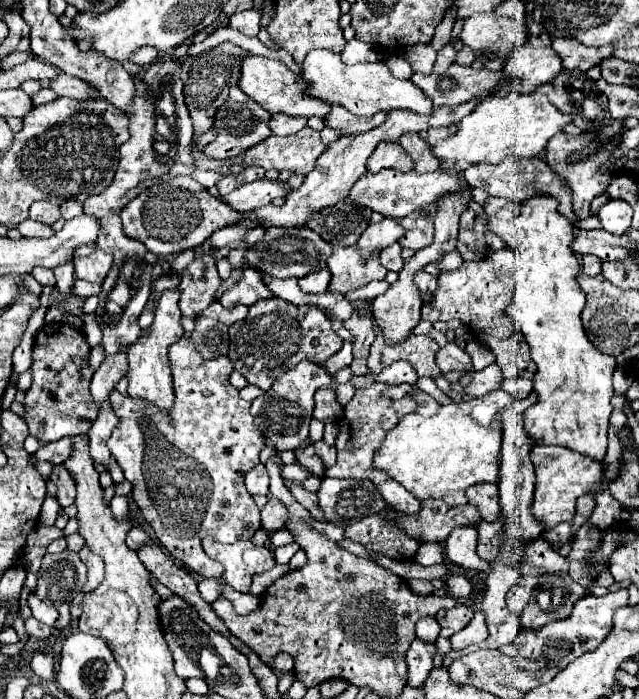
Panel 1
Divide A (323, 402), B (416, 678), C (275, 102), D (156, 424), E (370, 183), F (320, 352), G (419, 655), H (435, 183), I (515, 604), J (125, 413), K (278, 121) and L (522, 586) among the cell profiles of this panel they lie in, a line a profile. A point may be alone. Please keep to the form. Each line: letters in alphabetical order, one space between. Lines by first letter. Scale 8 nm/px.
A
B G
C
D J
E H
F
I L
K

